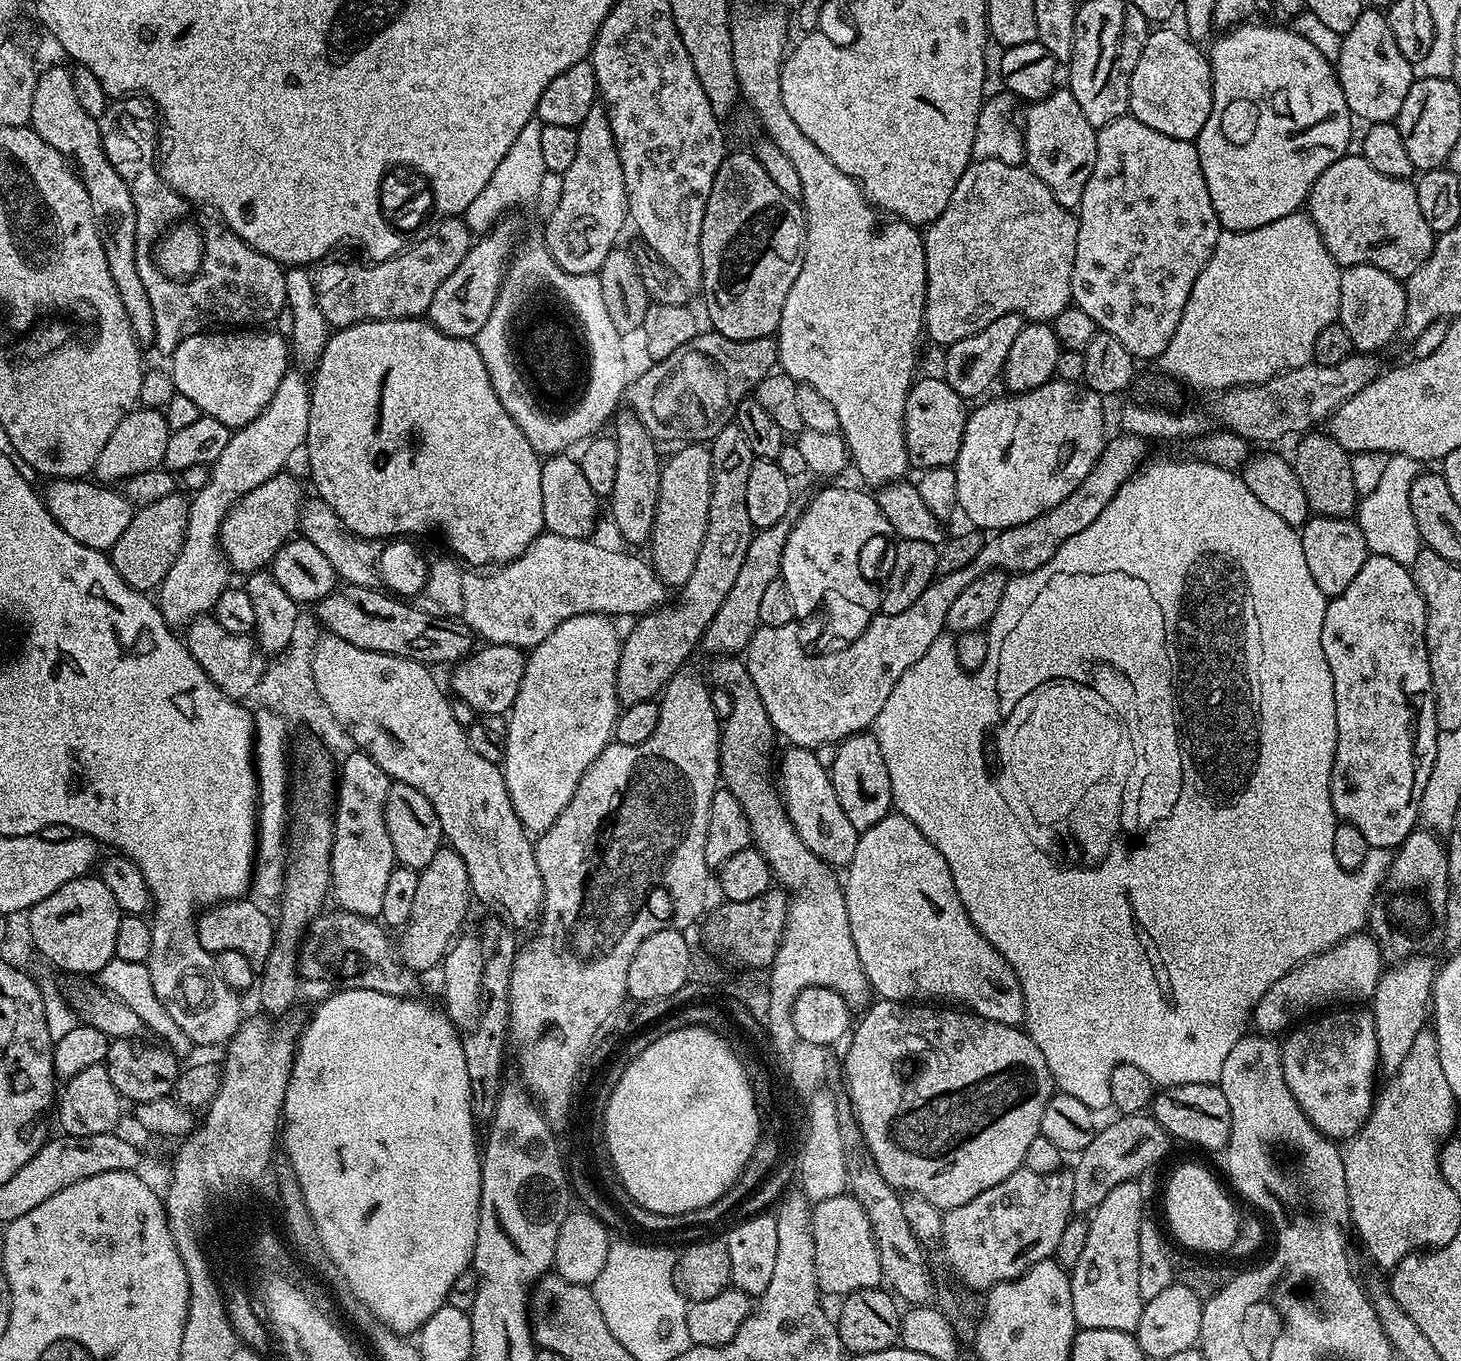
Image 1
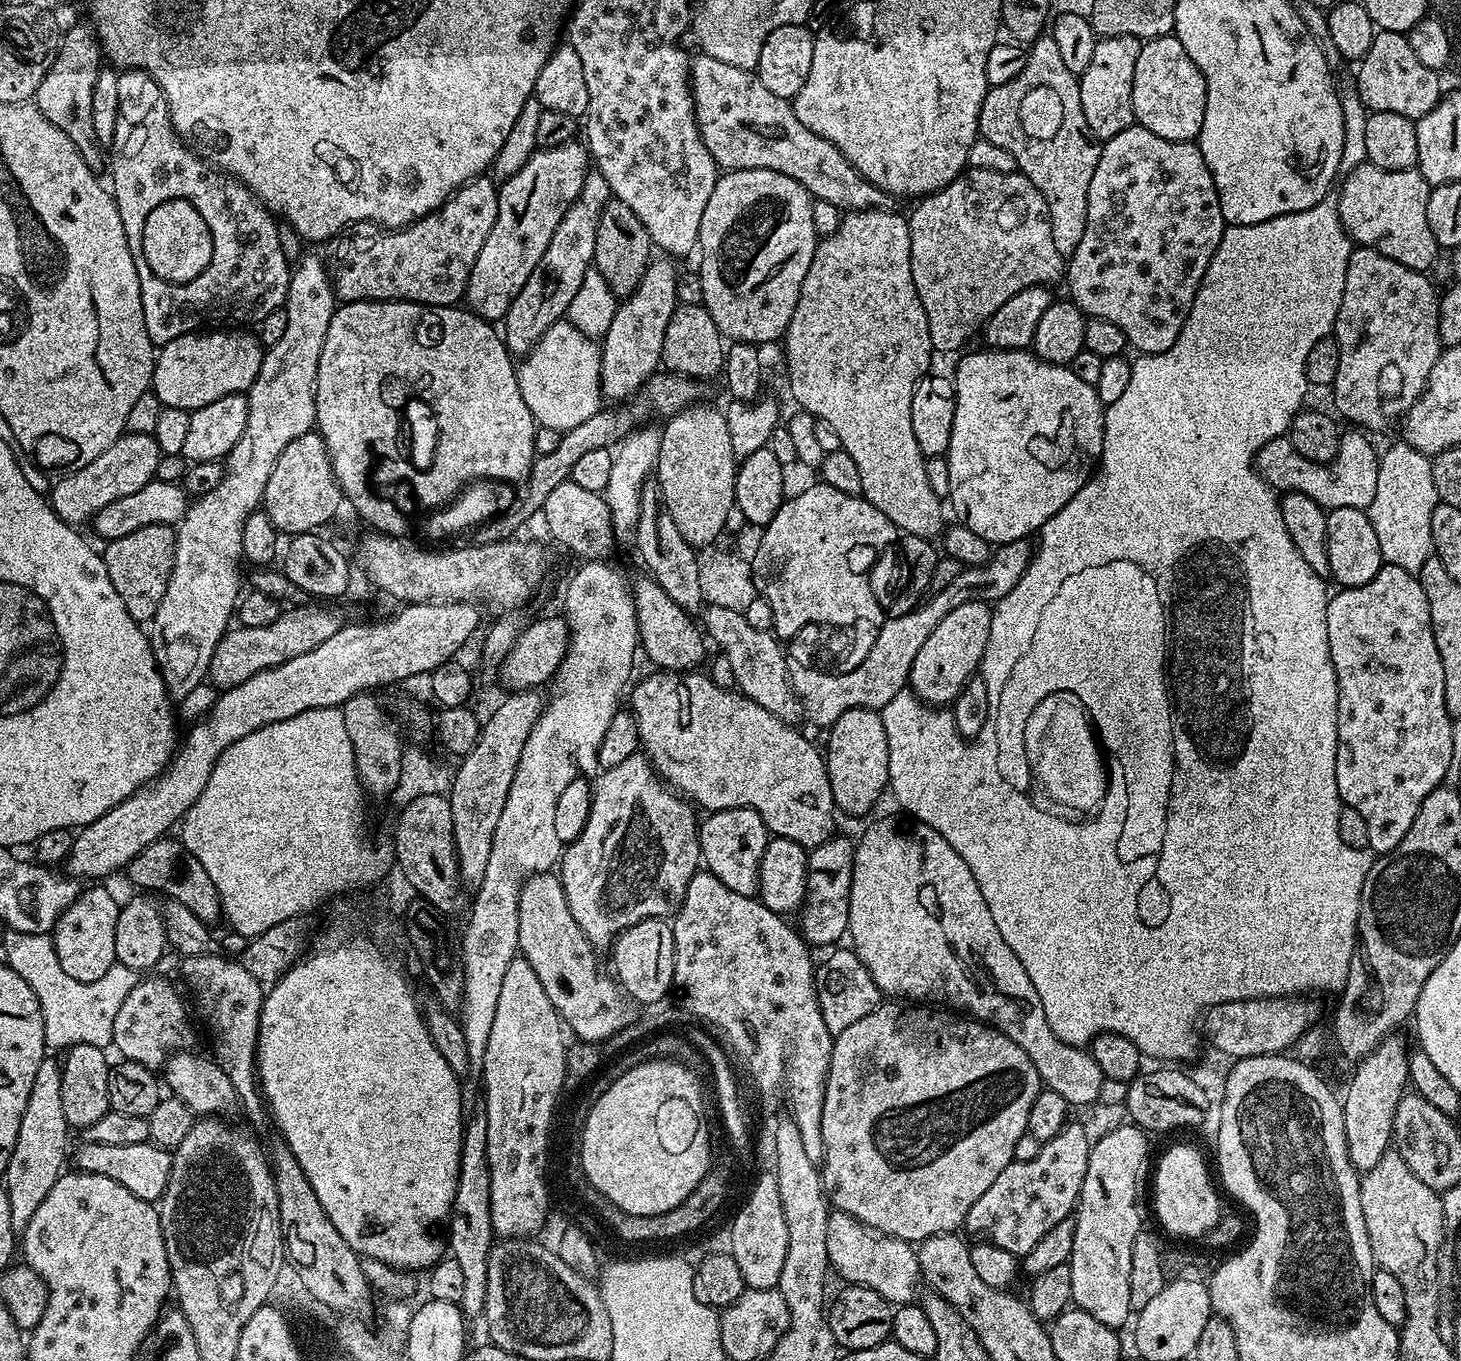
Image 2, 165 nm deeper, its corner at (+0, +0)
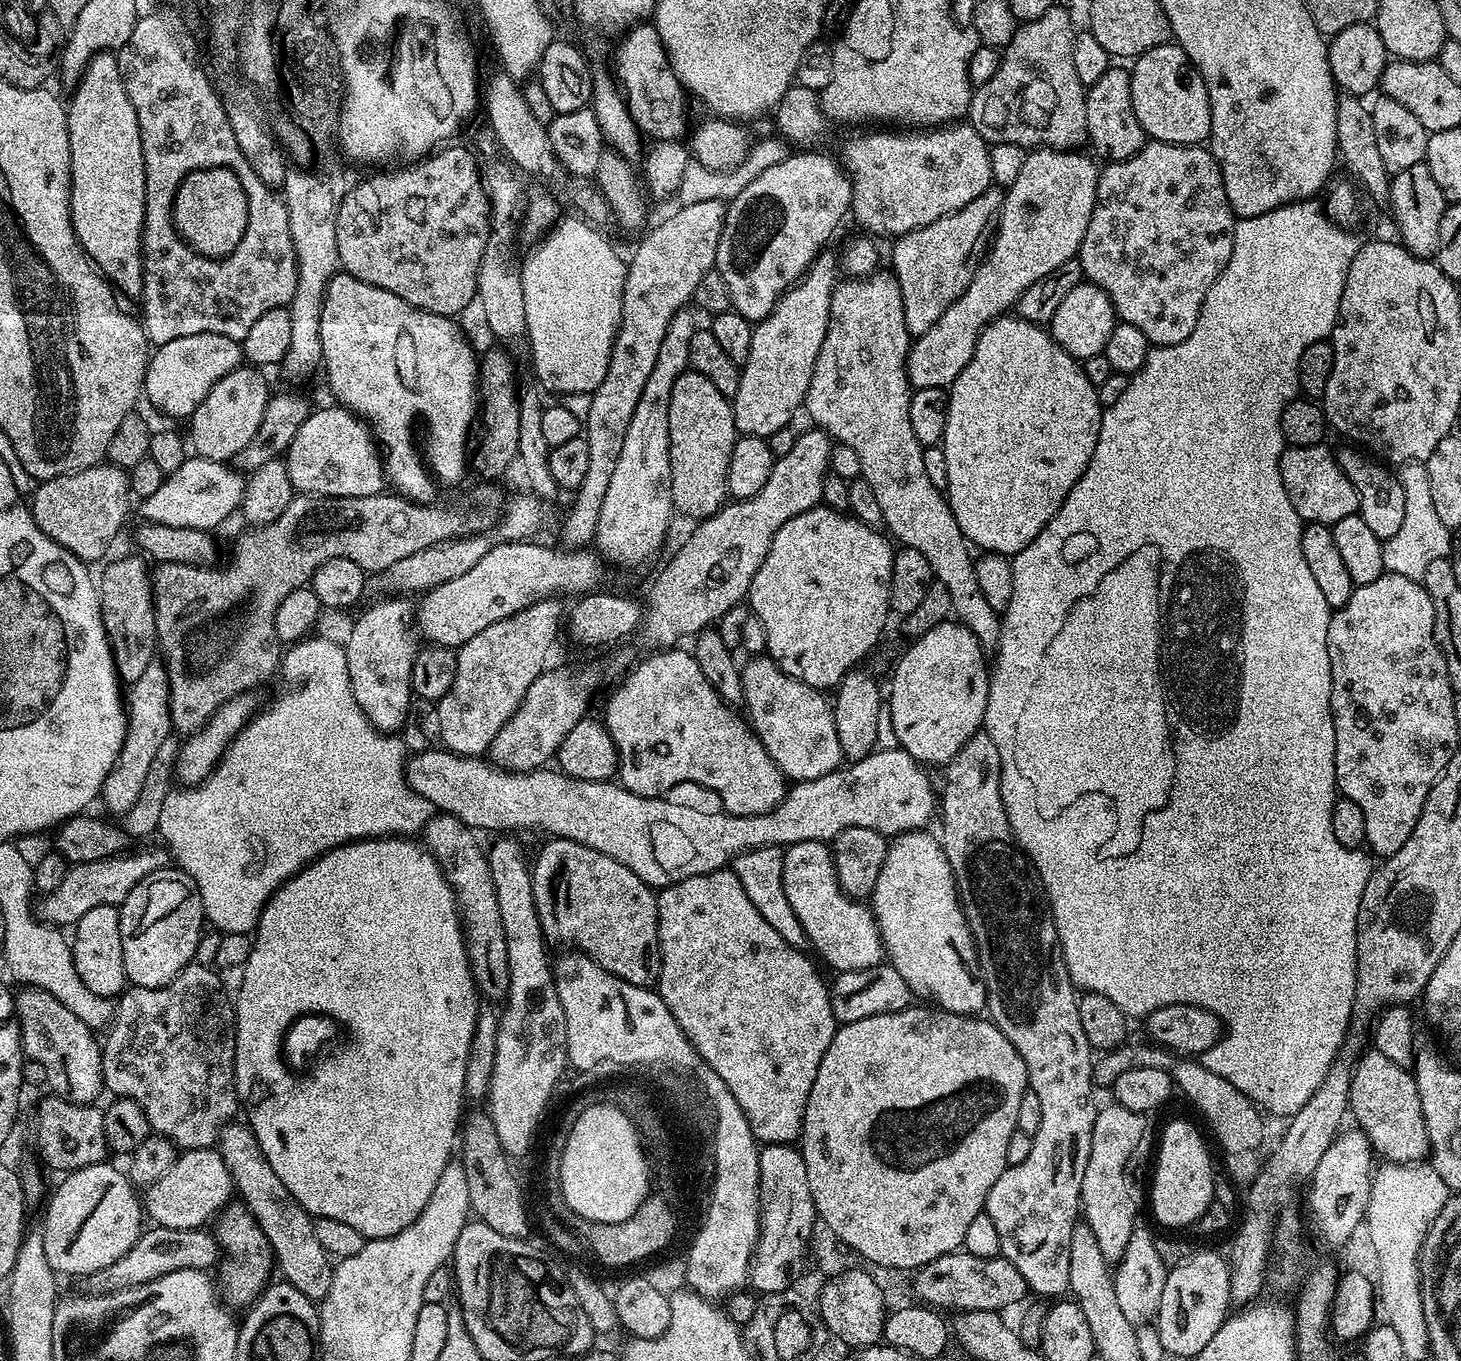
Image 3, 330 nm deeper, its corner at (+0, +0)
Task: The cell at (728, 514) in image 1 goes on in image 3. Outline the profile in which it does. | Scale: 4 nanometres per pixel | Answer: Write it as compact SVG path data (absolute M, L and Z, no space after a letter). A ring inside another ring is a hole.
M822 251L808 271L784 293L771 314L753 327L750 354L740 368L738 390L730 400L740 436L766 438L774 434L774 430L789 427L796 411L801 411L826 338L830 298L838 283L836 270L838 272L837 253Z

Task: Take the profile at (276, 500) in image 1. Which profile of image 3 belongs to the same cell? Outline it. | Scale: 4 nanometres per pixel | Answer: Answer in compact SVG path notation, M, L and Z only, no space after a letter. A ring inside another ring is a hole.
M331 406L309 411L306 422L298 426L298 434L294 434L294 442L290 442L286 453L286 463L290 482L297 493L306 496L341 496L342 498L366 498L378 496L385 491L384 468L380 465L382 452L374 439L373 433L368 433L369 426L359 415L343 406Z

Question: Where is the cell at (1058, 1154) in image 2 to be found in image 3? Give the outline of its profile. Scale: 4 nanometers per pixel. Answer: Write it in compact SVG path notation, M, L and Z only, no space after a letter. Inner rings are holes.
M986 730L975 732L972 737L954 754L952 761L943 769L944 772L944 792L938 796L938 824L940 820L940 832L938 839L944 848L946 858L950 862L950 868L956 879L956 891L960 893L960 904L964 908L964 917L968 923L968 928L972 931L972 941L976 943L976 959L978 961L978 971L984 981L986 993L986 1016L992 1023L1010 1038L1014 1050L1022 1054L1022 1062L1026 1062L1026 1074L1028 1075L1029 1089L1038 1094L1038 1103L1042 1105L1042 1122L1038 1130L1032 1135L1032 1145L1030 1154L1017 1164L1009 1164L1007 1170L990 1186L990 1194L984 1203L984 1211L987 1212L990 1222L994 1222L994 1227L998 1229L998 1242L1000 1243L1000 1255L1009 1260L1022 1274L1022 1278L1028 1284L1029 1293L1037 1292L1040 1296L1052 1296L1060 1298L1068 1292L1070 1282L1070 1230L1081 1217L1080 1195L1082 1194L1082 1174L1086 1174L1086 1162L1090 1162L1090 1142L1094 1138L1094 1122L1098 1111L1096 1096L1092 1093L1094 1089L1094 1049L1086 1038L1086 1030L1082 1030L1082 1022L1078 1018L1078 989L1068 977L1068 971L1064 965L1064 955L1060 949L1060 939L1058 930L1052 921L1052 910L1048 903L1048 897L1044 894L1044 886L1040 882L1040 875L1033 868L1031 860L1024 855L1019 844L1012 839L1013 824L1009 822L1008 815L1002 802L1000 793L1000 755L998 746L994 746L994 738Z

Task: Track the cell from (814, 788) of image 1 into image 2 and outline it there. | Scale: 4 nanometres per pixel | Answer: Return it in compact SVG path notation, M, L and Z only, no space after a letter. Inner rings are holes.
M652 670L652 673L636 689L634 688L631 689L631 692L633 692L630 711L636 720L636 735L640 737L640 748L643 755L647 756L649 764L656 769L657 776L669 788L679 793L681 797L687 798L693 805L699 806L701 809L704 807L704 810L708 812L730 810L731 808L752 808L760 815L762 822L766 822L772 836L790 838L790 842L798 842L805 850L822 846L822 842L826 842L837 831L836 816L838 817L838 809L834 802L834 794L830 790L825 753L809 737L807 740L799 732L799 727L778 719L774 714L770 714L770 710L762 710L762 706L758 706L758 702L754 702L739 690L714 686L712 677L700 670L689 670L687 672Z

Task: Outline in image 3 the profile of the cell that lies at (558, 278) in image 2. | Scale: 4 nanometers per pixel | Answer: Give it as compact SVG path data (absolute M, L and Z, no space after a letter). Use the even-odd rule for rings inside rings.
M492 348L483 353L479 361L480 378L478 381L478 434L476 457L471 457L470 468L480 475L484 482L492 482L518 460L518 402L520 388L516 384L516 364L508 352Z

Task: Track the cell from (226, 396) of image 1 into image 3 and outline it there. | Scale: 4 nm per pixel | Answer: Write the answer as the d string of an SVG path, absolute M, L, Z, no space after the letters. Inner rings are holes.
M190 334L186 338L174 338L174 342L159 345L148 357L148 369L144 375L143 395L160 412L168 416L191 418L196 407L230 374L241 367L245 359L241 341L226 338L222 334Z

